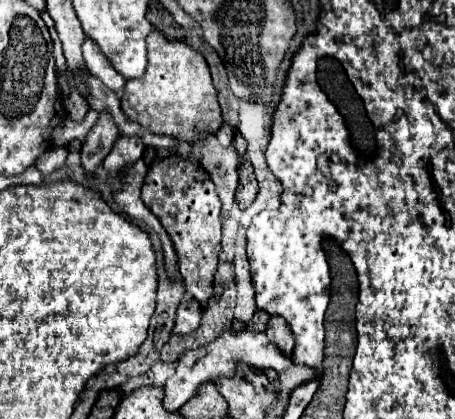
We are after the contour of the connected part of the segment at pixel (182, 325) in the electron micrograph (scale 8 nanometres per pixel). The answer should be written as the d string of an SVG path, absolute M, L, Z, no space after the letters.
M184 296L178 310L176 310L176 334L184 336L184 334L192 334L202 318L202 310L200 304L192 298L192 296Z

